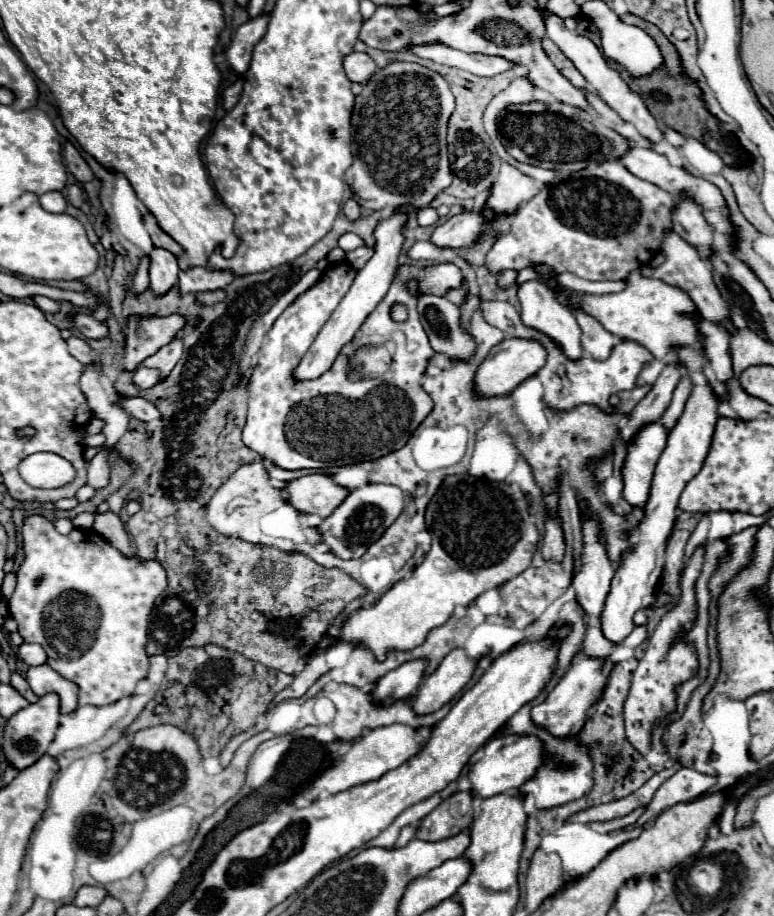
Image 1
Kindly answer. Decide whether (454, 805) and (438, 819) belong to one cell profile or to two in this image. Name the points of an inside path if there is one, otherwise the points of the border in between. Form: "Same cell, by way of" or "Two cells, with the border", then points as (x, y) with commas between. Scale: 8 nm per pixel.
Same cell, by way of (444, 815)

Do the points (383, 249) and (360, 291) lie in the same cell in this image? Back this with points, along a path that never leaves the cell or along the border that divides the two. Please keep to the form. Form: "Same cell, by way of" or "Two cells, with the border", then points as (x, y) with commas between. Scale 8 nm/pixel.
Same cell, by way of (375, 270)

